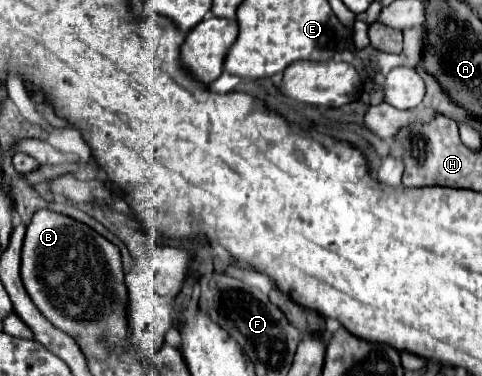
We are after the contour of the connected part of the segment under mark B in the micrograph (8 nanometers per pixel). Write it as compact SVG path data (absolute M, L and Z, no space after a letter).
M37 211L31 219L23 253L21 279L35 307L61 331L77 337L89 357L123 353L127 345L127 287L123 283L119 249L75 219Z

